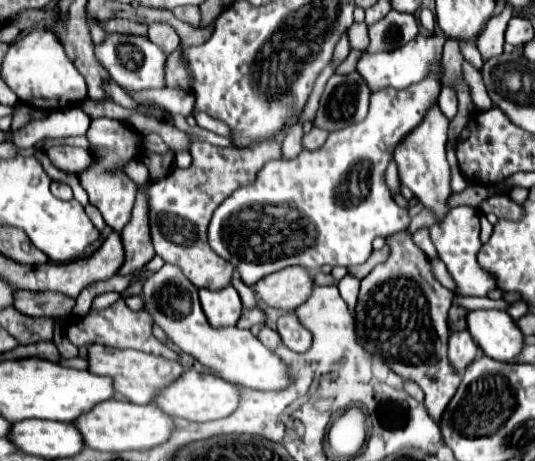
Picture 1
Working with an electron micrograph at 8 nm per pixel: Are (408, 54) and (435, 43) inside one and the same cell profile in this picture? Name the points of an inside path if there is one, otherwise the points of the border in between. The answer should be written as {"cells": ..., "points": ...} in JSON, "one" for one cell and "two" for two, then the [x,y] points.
{"cells":"one","points":[[430,45]]}

